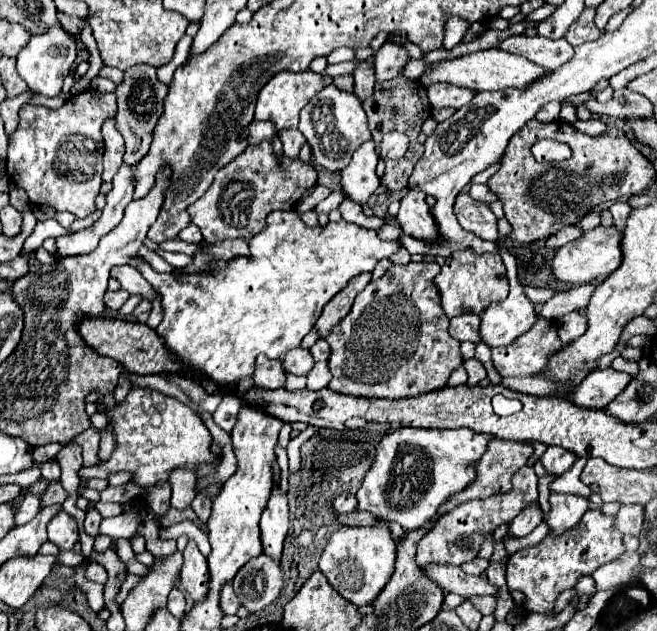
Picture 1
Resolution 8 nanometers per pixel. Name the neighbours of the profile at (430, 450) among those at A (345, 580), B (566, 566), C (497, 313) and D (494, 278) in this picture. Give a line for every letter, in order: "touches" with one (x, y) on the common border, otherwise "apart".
A: touches (384, 518)
B: apart
C: apart
D: apart

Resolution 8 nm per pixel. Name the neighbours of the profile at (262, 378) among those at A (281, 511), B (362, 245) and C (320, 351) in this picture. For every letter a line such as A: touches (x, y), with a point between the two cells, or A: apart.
A: apart
B: touches (266, 356)
C: apart

